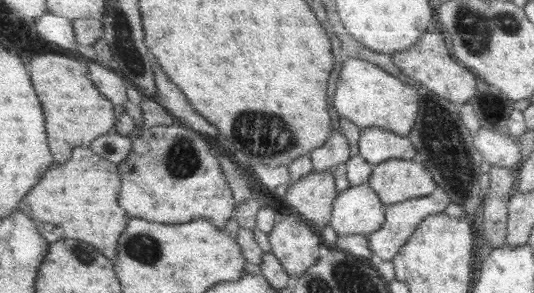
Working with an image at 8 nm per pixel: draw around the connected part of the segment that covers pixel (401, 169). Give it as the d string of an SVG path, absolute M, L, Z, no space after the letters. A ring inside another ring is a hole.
M396 159L387 160L373 166L368 185L378 194L384 206L390 206L412 198L430 196L438 187L423 164L413 160Z

